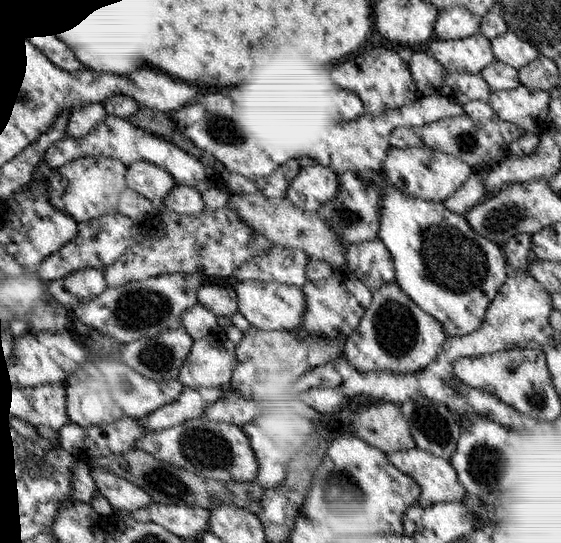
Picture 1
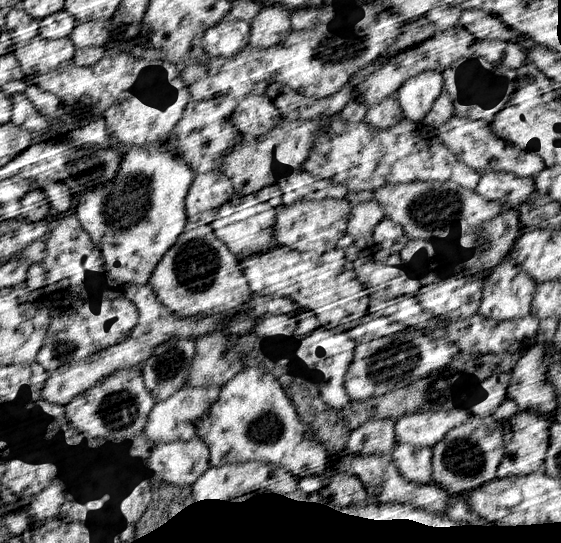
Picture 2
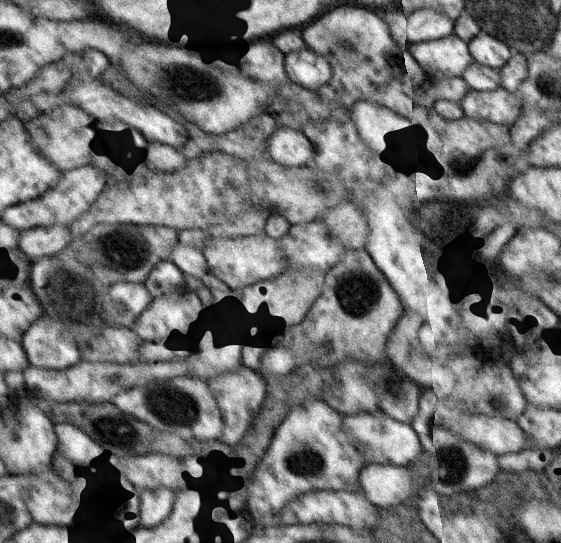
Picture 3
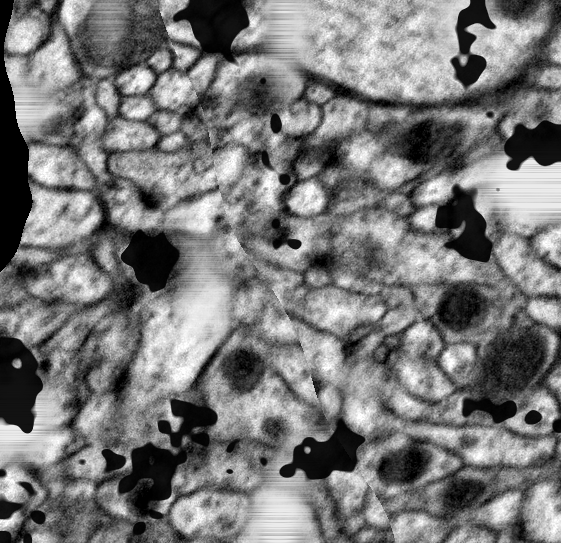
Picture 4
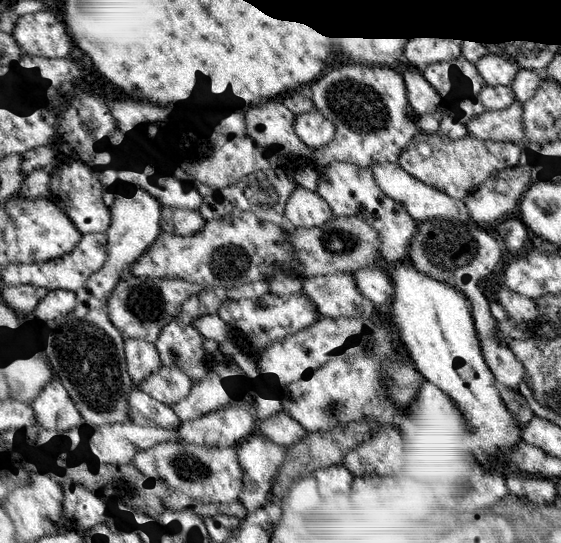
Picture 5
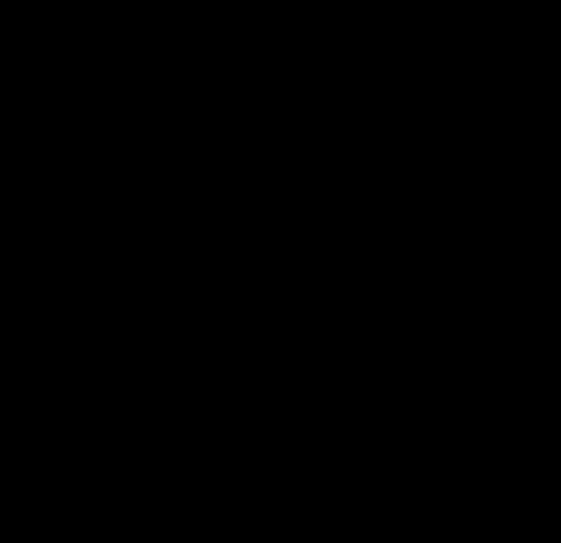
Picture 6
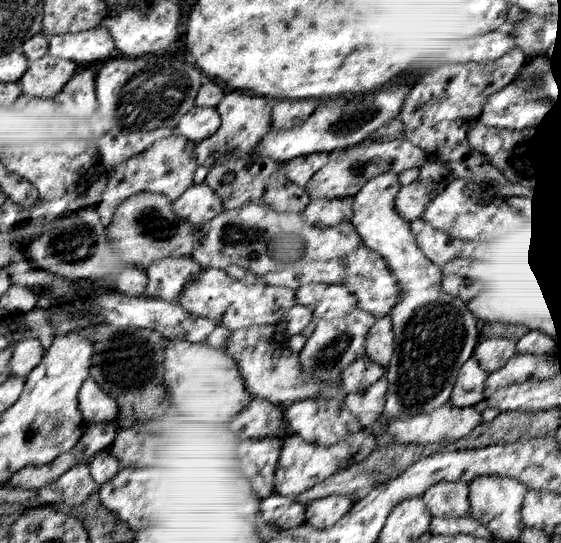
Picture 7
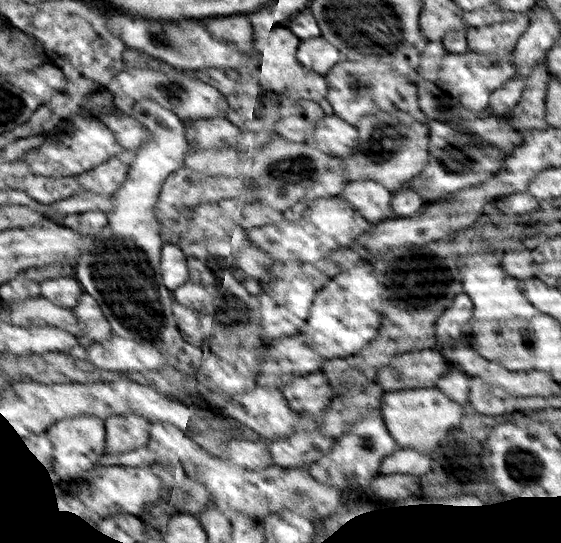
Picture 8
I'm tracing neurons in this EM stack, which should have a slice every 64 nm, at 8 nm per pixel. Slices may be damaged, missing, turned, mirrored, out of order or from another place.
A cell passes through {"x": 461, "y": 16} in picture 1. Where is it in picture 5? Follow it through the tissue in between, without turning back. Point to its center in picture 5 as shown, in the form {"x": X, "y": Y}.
{"x": 421, "y": 50}

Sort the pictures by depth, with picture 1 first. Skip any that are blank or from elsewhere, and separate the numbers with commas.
1, 2, 3, 4, 5, 7, 8

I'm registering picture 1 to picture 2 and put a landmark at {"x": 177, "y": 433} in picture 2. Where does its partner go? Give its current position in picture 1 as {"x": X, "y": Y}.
{"x": 433, "y": 495}

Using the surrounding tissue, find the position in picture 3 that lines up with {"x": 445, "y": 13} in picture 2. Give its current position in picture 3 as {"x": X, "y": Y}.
{"x": 88, "y": 60}

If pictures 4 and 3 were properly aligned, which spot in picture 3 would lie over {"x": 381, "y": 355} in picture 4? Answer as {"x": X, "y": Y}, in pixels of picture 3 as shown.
{"x": 205, "y": 300}

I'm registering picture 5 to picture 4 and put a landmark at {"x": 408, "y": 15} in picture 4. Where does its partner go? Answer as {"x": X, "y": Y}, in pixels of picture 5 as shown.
{"x": 214, "y": 18}

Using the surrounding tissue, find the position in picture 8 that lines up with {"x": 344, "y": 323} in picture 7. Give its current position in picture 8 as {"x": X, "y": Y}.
{"x": 206, "y": 242}

